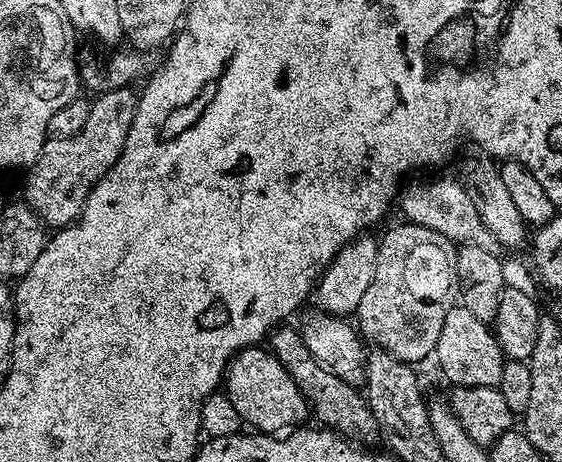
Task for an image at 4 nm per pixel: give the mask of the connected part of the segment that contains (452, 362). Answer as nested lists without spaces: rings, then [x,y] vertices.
[[[457,304],[450,308],[448,315],[444,315],[444,328],[440,331],[440,339],[436,343],[433,356],[438,357],[438,365],[442,373],[457,387],[495,387],[500,383],[500,371],[504,371],[507,358],[502,356],[502,348],[498,338],[494,336],[493,328],[489,324],[476,319],[468,307]]]

